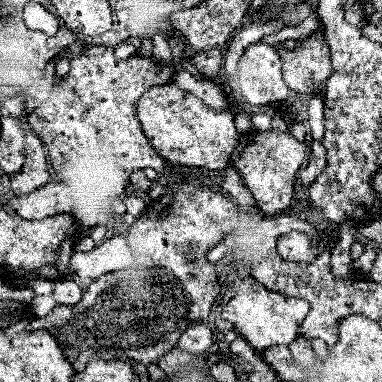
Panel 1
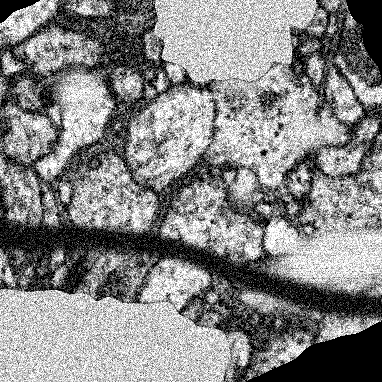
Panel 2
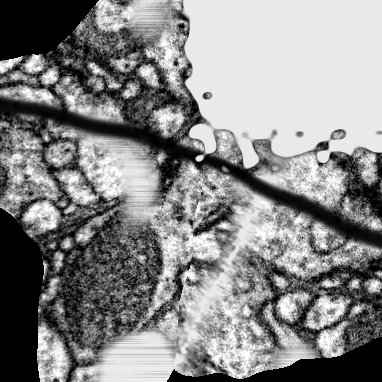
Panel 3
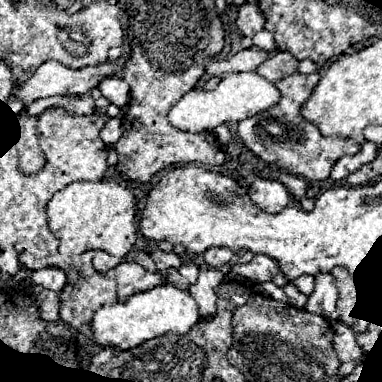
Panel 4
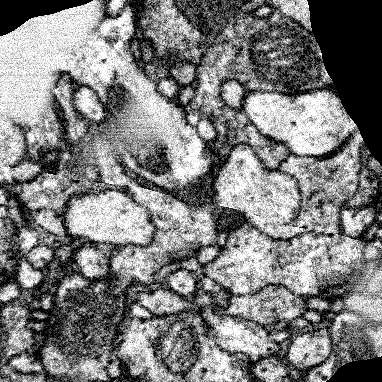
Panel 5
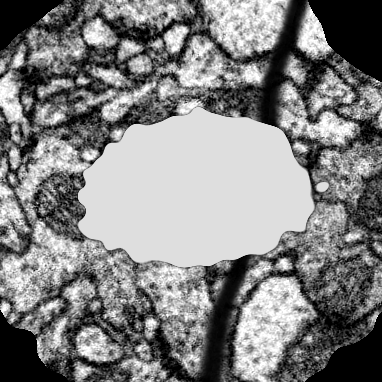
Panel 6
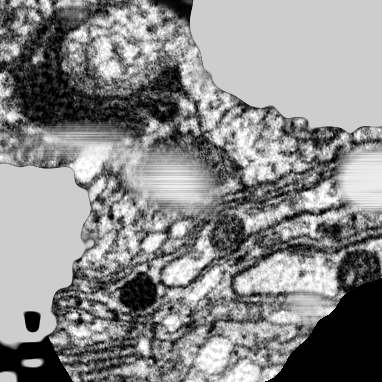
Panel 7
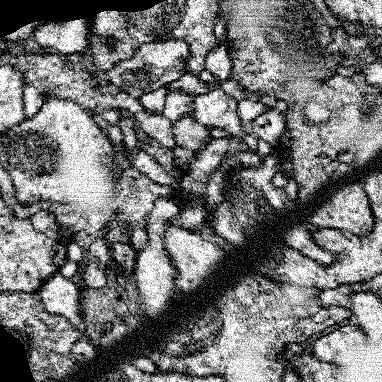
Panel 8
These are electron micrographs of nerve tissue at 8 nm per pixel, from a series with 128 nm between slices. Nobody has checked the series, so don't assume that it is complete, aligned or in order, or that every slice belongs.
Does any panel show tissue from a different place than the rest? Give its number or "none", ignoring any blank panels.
7

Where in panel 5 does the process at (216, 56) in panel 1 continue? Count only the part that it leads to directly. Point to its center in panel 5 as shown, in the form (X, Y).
(271, 153)

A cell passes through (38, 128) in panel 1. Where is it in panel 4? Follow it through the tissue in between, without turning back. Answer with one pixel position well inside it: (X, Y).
(15, 203)

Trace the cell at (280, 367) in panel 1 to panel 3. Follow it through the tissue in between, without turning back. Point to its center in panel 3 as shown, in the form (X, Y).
(74, 187)

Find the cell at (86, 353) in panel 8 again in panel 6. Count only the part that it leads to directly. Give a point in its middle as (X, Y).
(112, 77)

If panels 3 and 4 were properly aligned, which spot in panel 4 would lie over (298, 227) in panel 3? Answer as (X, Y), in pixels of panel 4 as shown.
(55, 143)

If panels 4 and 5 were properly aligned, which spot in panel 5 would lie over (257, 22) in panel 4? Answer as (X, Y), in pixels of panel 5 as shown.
(21, 256)

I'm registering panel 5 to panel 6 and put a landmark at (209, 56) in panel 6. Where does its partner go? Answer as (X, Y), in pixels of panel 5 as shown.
(48, 190)

